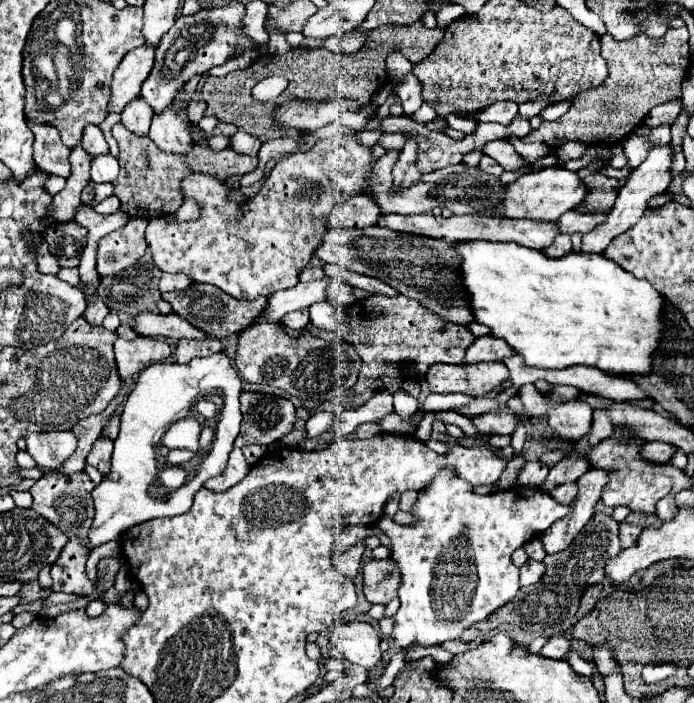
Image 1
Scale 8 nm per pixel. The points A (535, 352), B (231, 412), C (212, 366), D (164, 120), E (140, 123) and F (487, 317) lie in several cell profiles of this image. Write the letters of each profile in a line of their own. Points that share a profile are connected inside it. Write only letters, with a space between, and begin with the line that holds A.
A F
B C
D
E

